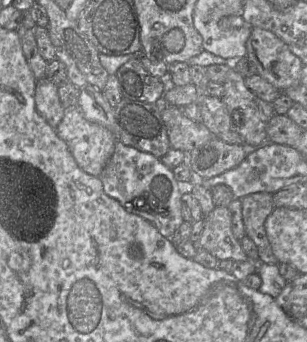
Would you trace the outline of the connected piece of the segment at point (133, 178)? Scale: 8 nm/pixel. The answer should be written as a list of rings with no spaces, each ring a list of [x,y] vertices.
[[[117,141],[111,158],[98,177],[109,197],[117,200],[128,213],[149,221],[164,237],[170,239],[184,222],[181,206],[184,188],[176,181],[172,170],[152,154]]]

